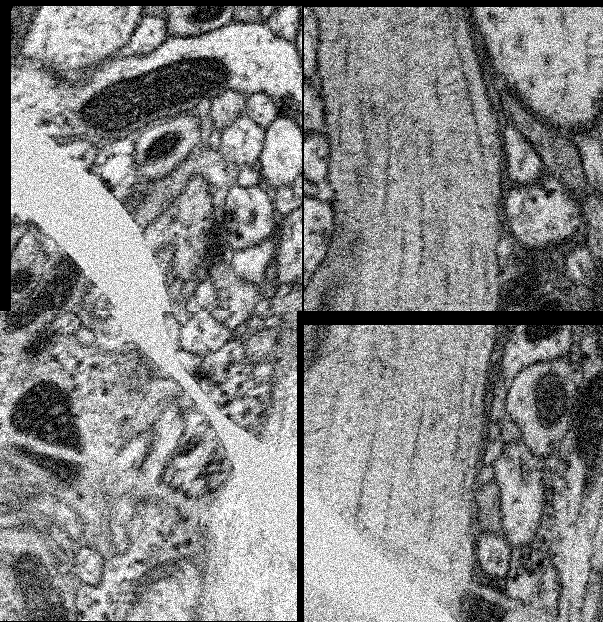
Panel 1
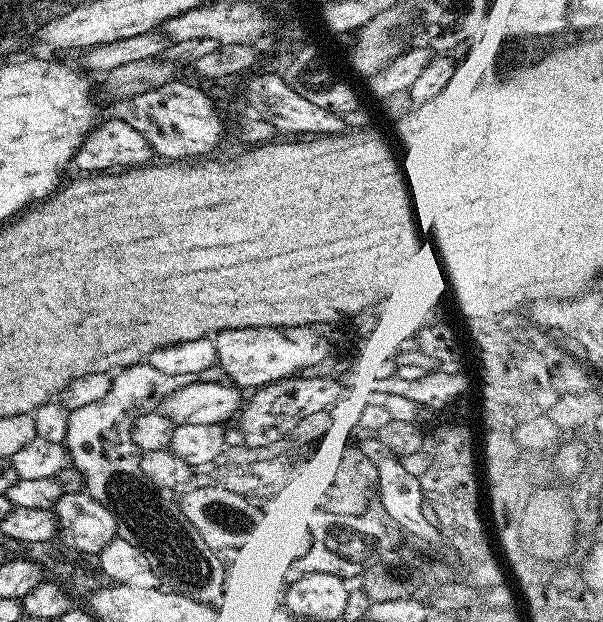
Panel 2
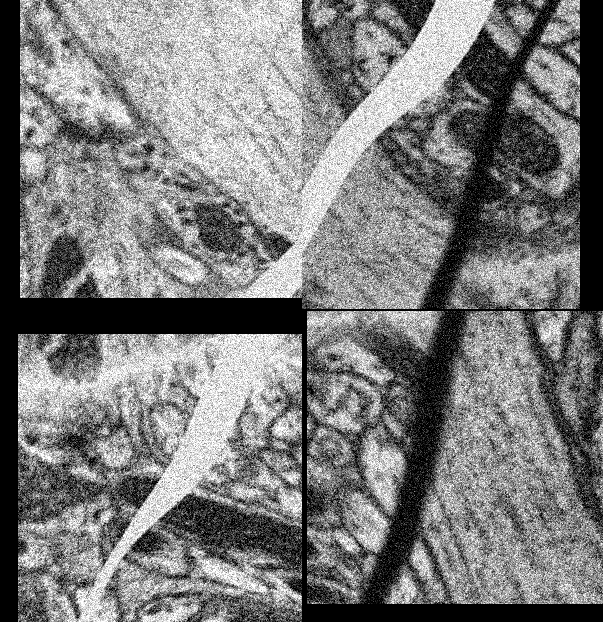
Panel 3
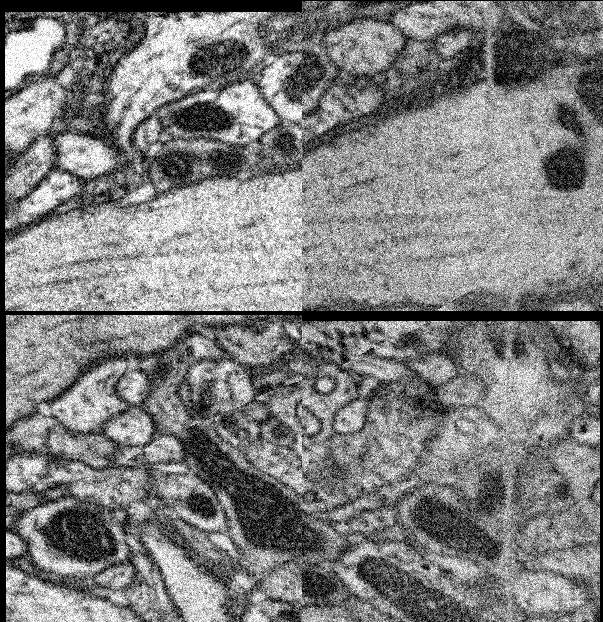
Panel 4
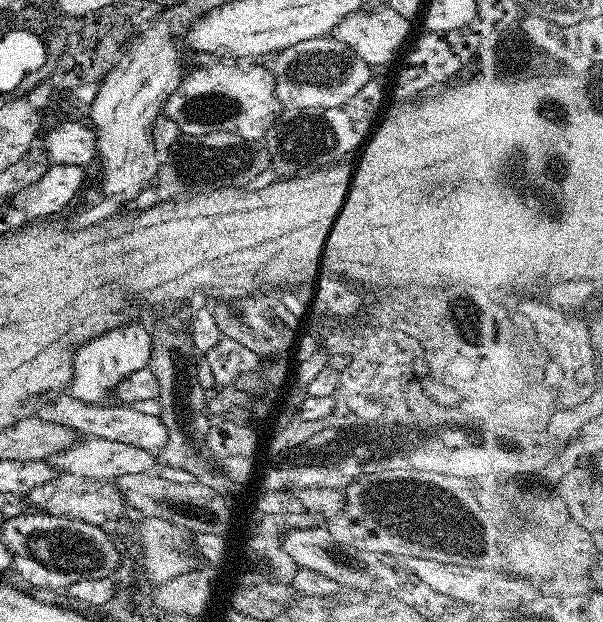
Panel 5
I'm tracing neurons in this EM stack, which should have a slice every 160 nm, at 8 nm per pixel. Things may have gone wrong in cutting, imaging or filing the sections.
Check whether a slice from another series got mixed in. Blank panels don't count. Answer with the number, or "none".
none

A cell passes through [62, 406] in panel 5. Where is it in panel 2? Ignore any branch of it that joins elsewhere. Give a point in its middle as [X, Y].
[204, 403]

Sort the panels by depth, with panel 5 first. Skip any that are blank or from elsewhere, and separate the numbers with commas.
5, 4, 3, 1, 2

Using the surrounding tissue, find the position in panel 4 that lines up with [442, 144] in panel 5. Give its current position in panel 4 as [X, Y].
[446, 157]

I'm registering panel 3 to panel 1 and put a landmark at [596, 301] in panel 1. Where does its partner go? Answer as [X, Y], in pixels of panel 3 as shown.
[529, 164]

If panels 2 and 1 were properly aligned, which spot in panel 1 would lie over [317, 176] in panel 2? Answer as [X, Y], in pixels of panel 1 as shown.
[450, 345]

